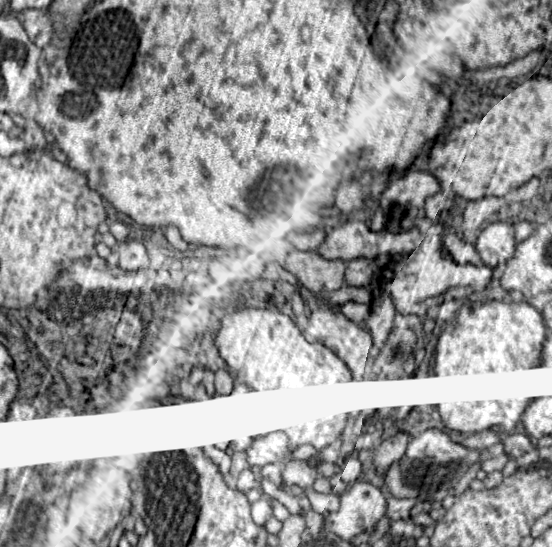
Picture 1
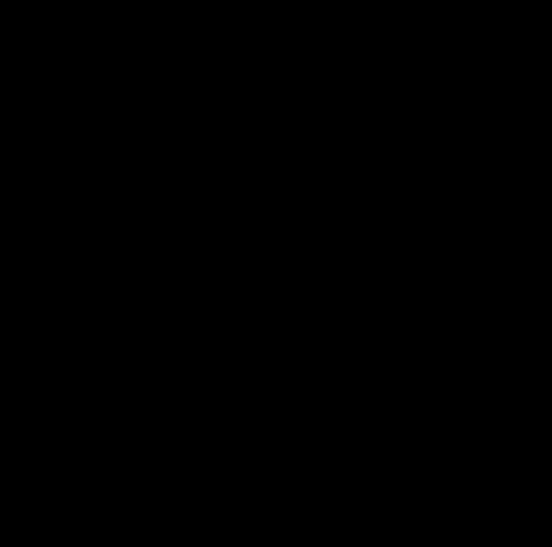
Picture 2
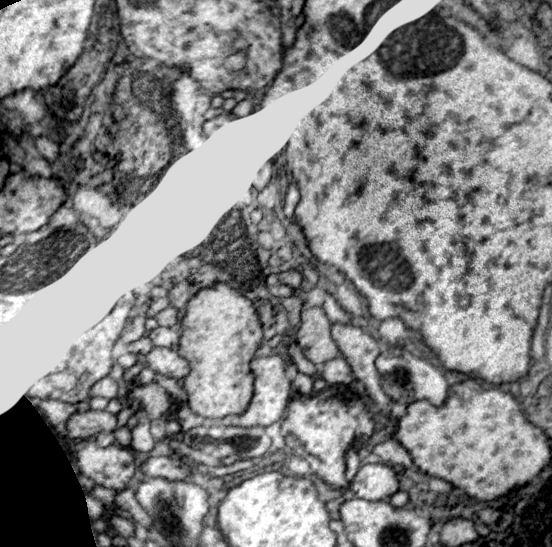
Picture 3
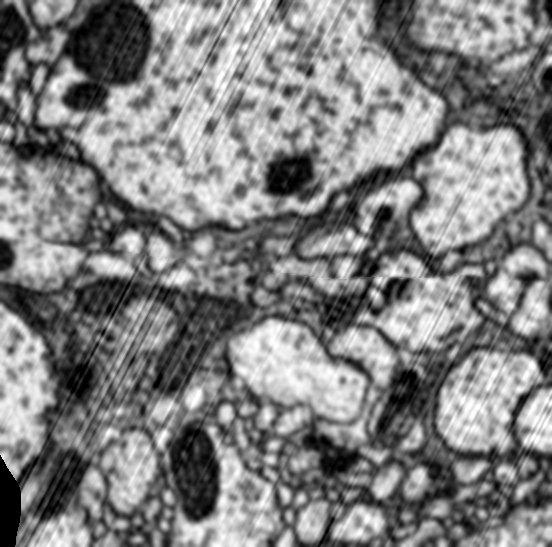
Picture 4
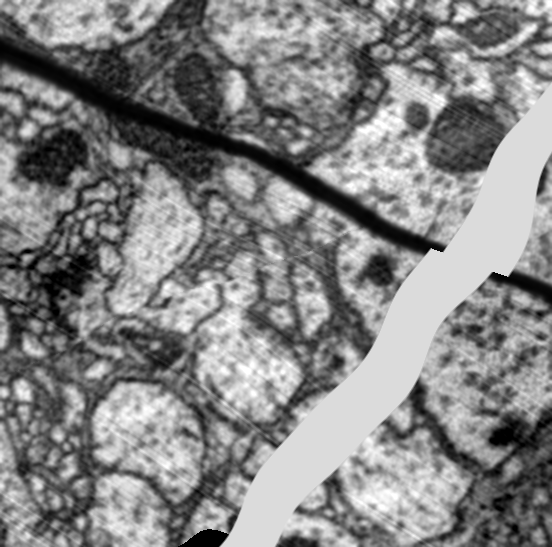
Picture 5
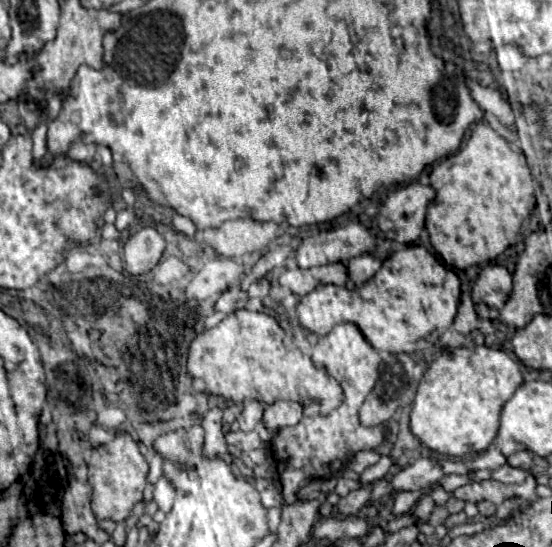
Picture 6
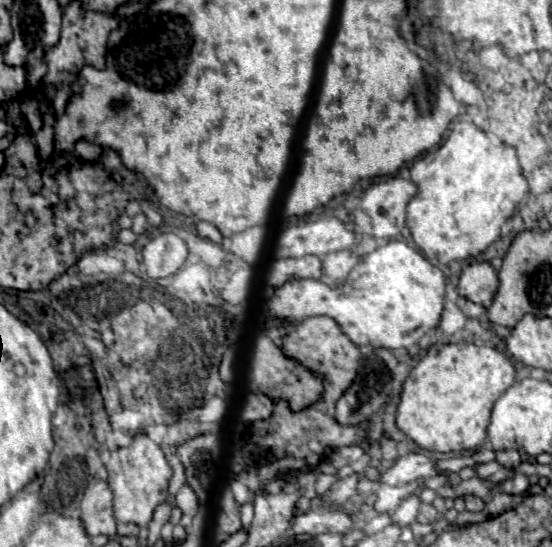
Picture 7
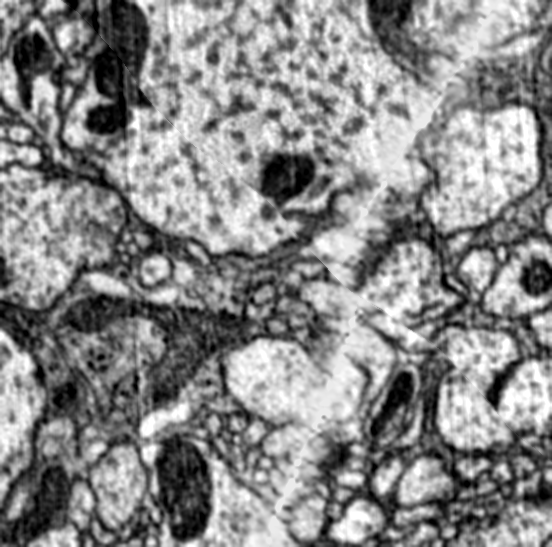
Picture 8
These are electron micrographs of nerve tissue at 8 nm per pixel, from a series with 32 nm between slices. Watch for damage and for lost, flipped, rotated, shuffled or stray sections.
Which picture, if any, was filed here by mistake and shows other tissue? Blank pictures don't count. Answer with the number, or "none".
none

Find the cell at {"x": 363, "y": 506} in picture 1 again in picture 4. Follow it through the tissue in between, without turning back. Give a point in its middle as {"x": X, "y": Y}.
{"x": 364, "y": 520}

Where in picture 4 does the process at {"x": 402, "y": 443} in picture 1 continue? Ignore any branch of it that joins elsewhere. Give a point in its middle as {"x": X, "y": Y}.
{"x": 385, "y": 483}

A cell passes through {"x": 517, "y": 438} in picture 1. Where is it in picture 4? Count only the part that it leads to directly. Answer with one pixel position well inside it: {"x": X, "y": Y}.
{"x": 527, "y": 465}

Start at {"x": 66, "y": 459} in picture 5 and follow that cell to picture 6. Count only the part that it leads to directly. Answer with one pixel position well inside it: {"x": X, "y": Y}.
{"x": 506, "y": 474}

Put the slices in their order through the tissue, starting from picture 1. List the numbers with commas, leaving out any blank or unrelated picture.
1, 3, 8, 4, 5, 7, 6

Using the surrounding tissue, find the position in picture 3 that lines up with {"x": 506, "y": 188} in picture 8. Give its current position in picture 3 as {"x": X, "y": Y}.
{"x": 462, "y": 472}

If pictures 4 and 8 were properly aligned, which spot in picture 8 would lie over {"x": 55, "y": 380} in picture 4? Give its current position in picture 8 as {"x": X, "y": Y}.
{"x": 45, "y": 397}

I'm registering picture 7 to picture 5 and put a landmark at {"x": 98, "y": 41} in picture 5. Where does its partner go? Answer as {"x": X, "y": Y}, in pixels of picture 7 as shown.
{"x": 46, "y": 394}

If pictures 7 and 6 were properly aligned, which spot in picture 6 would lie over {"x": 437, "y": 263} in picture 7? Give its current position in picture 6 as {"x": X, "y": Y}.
{"x": 453, "y": 267}

